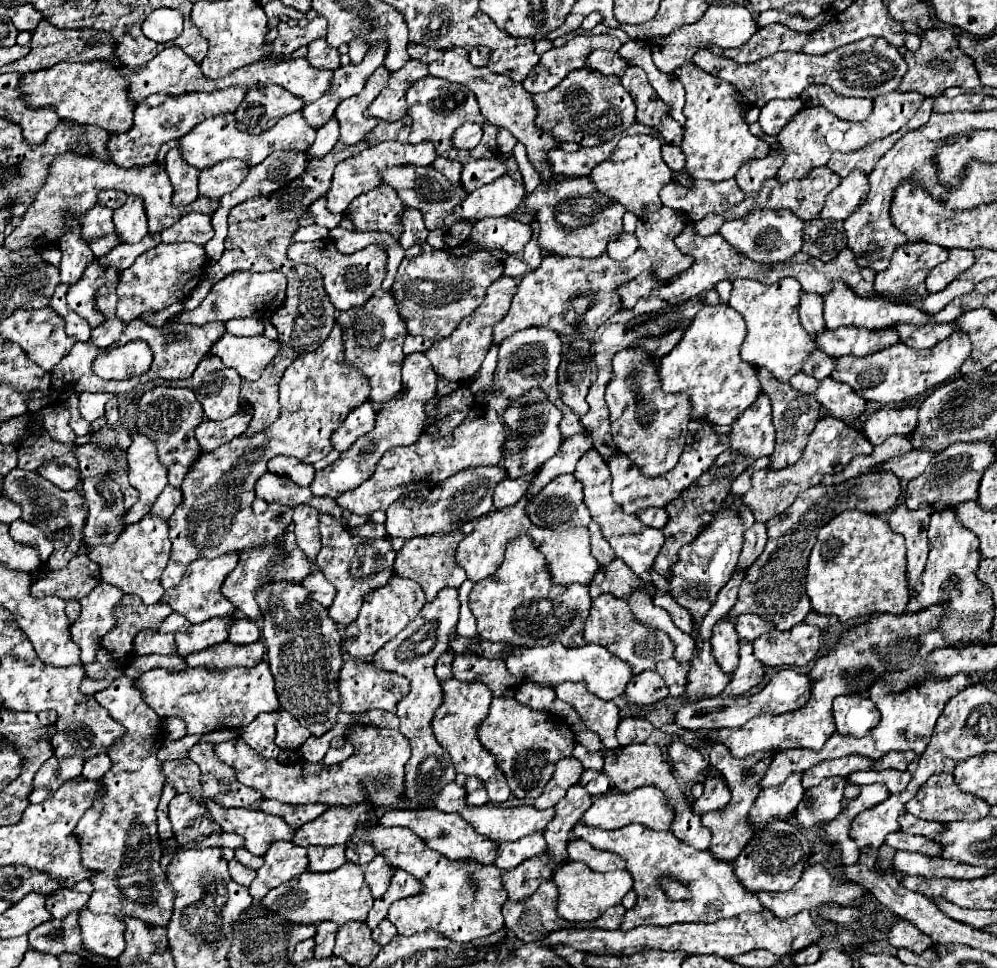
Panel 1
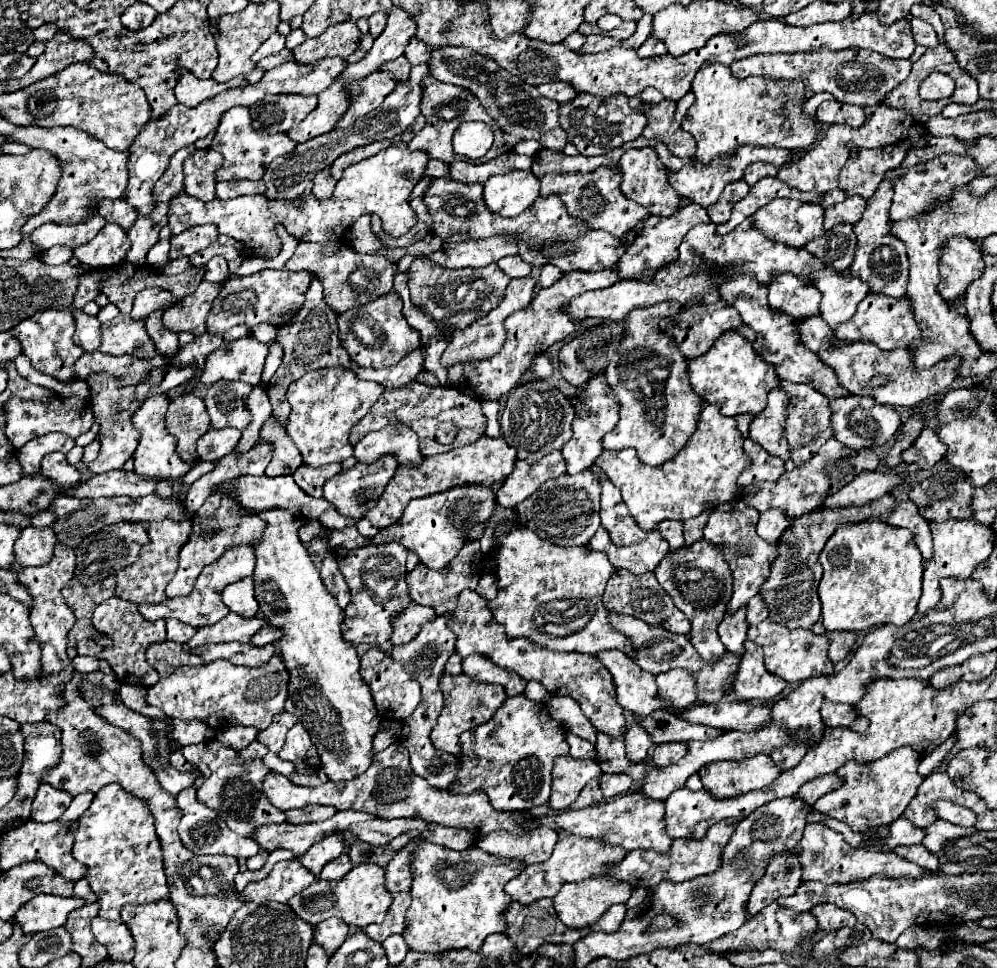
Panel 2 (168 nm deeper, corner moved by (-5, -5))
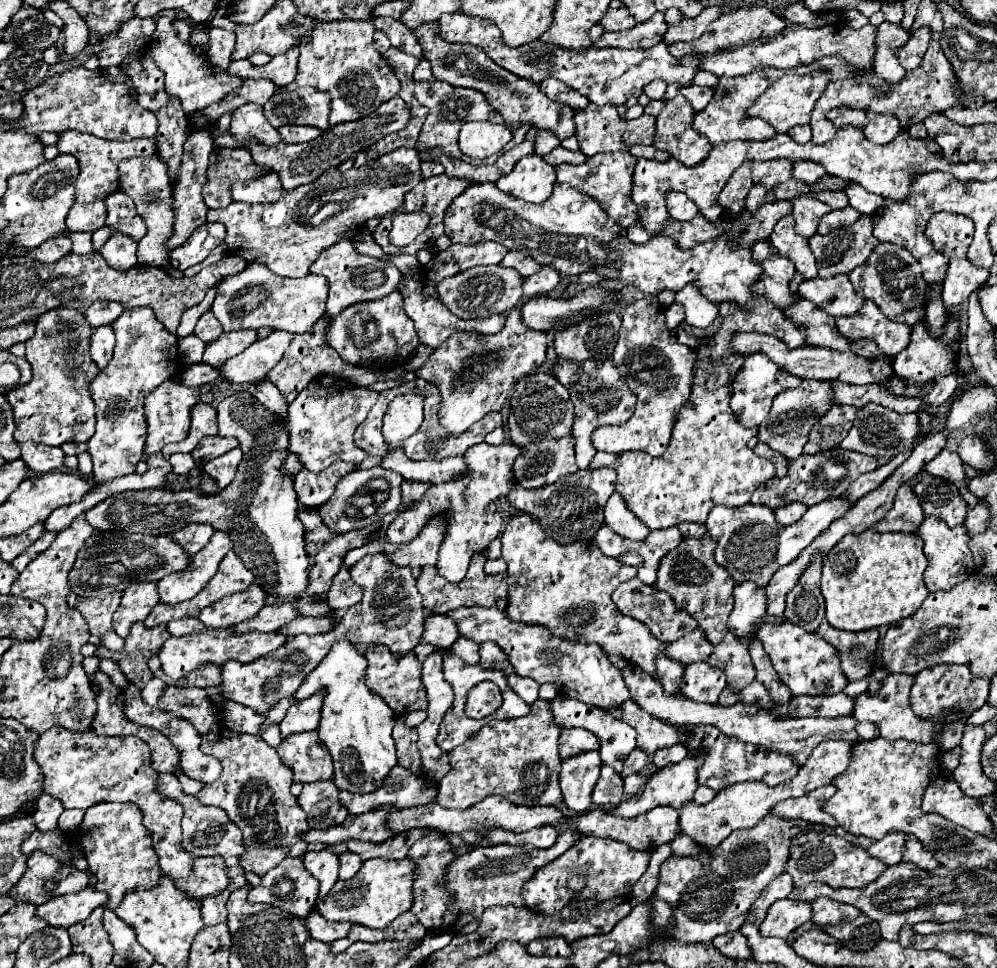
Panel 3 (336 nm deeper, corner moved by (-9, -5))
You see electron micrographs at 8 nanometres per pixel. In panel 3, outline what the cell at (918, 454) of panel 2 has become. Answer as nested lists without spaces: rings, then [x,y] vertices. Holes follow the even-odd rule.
[[[942,450],[940,454],[936,454],[928,464],[924,464],[924,472],[932,474],[932,476],[940,476],[940,478],[946,478],[946,480],[952,480],[958,488],[960,488],[960,494],[964,496],[964,500],[968,502],[968,506],[972,508],[978,498],[966,490],[966,484],[964,484],[964,464],[960,460],[960,456],[956,452],[950,452],[950,450]]]

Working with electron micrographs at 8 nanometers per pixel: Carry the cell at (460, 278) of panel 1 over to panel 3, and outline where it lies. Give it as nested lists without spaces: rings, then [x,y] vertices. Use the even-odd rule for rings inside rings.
[[[476,266],[476,268],[464,270],[456,276],[450,276],[448,280],[442,280],[440,284],[436,284],[436,292],[454,316],[464,318],[464,320],[466,318],[488,318],[492,314],[504,314],[520,302],[522,282],[524,282],[524,278],[512,268]]]

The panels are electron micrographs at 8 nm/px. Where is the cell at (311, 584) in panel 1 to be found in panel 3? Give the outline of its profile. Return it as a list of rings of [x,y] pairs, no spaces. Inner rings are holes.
[[[340,568],[340,572],[332,578],[332,588],[326,594],[330,608],[346,612],[350,606],[354,606],[360,598],[362,598],[362,588],[354,584],[354,580],[350,578],[348,568]]]

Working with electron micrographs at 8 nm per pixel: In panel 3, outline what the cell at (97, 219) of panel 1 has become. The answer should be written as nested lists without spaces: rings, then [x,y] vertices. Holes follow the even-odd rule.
[[[114,232],[108,242],[100,248],[102,258],[106,260],[108,266],[118,268],[118,270],[128,270],[138,264],[136,260],[136,240],[130,236],[124,236],[120,232]]]

